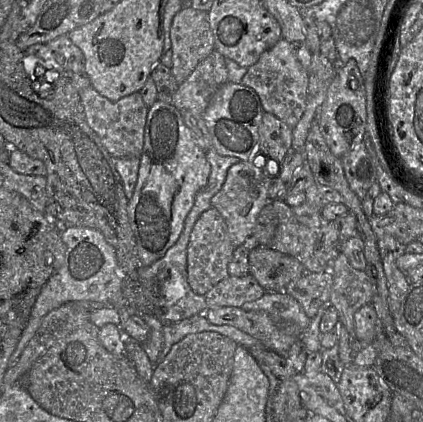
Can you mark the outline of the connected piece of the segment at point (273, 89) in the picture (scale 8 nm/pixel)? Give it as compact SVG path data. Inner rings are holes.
M284 38L264 51L258 61L248 67L241 84L258 94L264 112L273 114L291 129L301 119L308 101L309 74L298 60L294 45Z

